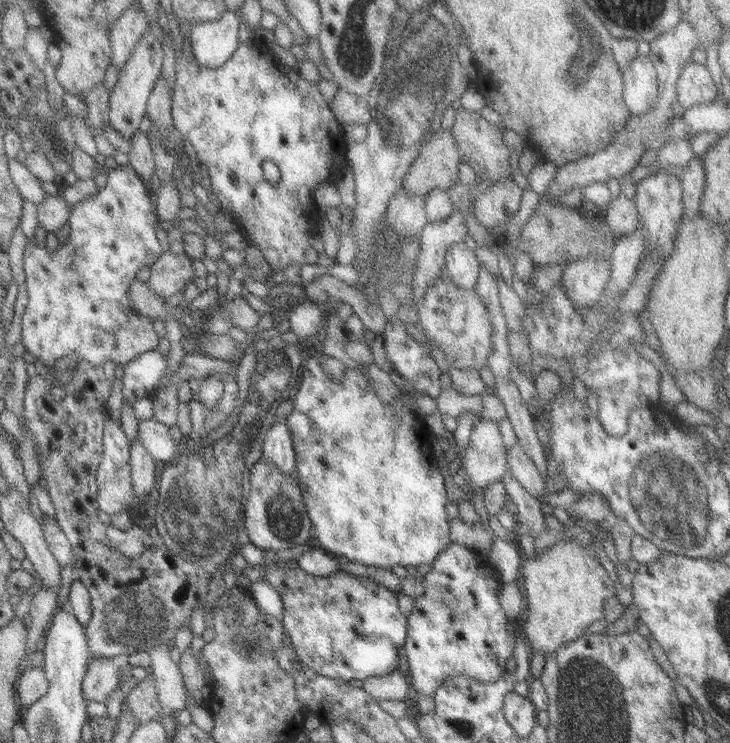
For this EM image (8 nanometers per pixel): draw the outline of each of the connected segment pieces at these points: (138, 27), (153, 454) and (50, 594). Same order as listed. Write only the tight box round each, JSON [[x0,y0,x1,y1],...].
[[108,4,148,71],[136,420,180,463],[25,585,57,656]]

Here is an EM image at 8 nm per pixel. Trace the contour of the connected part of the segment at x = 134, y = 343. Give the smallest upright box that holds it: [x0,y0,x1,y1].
[17,166,163,371]

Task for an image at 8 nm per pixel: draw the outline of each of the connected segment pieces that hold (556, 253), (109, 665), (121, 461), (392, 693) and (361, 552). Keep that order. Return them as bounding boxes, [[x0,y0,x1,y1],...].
[[516,195,619,268],[81,658,120,704],[96,416,134,516],[360,668,409,701],[284,356,450,570]]

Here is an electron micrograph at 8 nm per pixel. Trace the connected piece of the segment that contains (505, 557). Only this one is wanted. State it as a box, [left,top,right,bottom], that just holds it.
[485,536,523,583]

